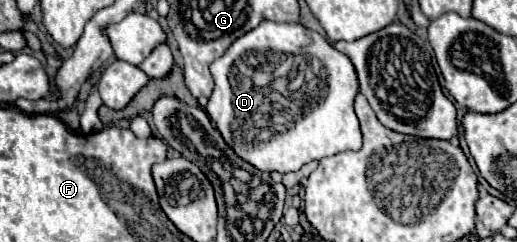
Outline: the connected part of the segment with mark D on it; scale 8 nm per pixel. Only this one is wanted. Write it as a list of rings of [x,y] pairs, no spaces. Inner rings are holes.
[[[262,21],[256,29],[236,39],[230,49],[212,63],[210,71],[214,75],[216,87],[210,95],[206,111],[216,123],[224,141],[256,169],[268,173],[288,173],[298,171],[302,165],[314,159],[324,159],[340,151],[360,149],[362,133],[354,113],[354,99],[358,93],[358,77],[354,65],[320,33],[306,29],[300,23],[290,25]],[[280,69],[284,73],[284,89],[276,89]]]

